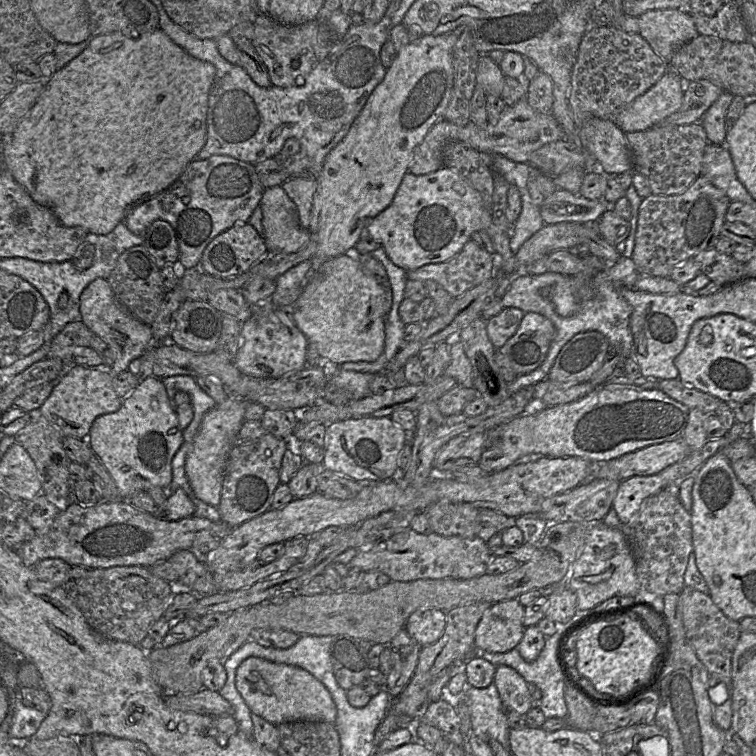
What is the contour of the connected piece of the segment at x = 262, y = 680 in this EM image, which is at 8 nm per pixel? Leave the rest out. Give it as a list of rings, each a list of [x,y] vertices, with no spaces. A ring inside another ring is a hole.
[[[249,657],[237,668],[235,685],[251,712],[279,725],[295,721],[334,723],[337,708],[329,690],[303,668]]]

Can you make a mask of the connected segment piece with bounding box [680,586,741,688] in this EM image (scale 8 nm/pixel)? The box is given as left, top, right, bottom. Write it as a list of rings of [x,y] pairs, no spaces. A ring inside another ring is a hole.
[[[691,587],[683,588],[680,600],[687,641],[708,672],[720,676],[730,688],[732,656],[741,634],[739,621],[729,619],[712,601],[710,595]]]

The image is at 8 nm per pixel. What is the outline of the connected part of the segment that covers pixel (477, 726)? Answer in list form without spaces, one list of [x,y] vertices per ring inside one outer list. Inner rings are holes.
[[[491,683],[486,688],[468,685],[467,696],[470,700],[472,733],[483,741],[494,739],[506,743],[510,750],[507,711],[495,684]]]

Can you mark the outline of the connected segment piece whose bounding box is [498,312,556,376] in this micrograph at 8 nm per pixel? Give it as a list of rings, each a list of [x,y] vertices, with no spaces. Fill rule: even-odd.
[[[527,312],[515,334],[498,350],[508,358],[518,376],[525,375],[544,362],[555,335],[556,329],[549,319]]]

